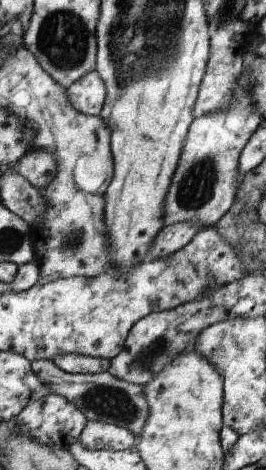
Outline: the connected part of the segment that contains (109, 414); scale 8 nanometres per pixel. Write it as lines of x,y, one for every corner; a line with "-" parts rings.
52,359
33,360
31,364
33,373
43,383
51,386
50,393
64,395
76,408
84,411
88,421
102,421
126,427
136,438
142,434
149,415
149,406
144,386
141,384
118,380
109,372
98,374
64,372

